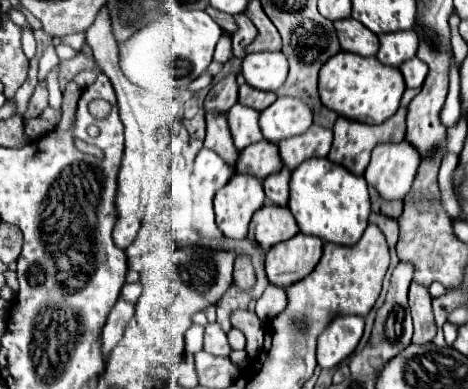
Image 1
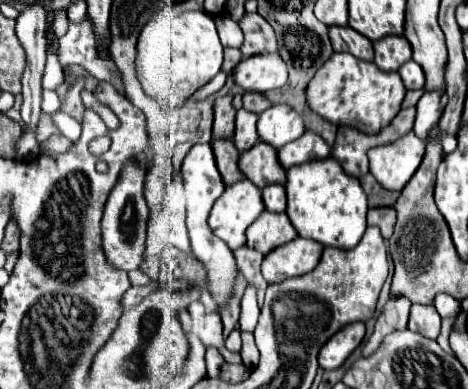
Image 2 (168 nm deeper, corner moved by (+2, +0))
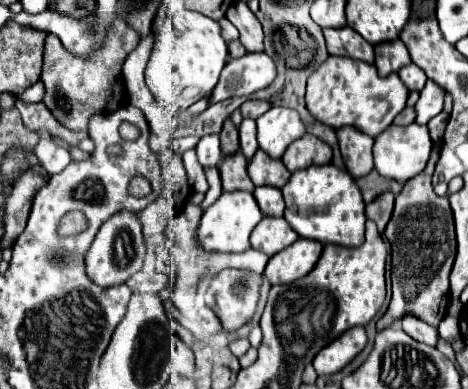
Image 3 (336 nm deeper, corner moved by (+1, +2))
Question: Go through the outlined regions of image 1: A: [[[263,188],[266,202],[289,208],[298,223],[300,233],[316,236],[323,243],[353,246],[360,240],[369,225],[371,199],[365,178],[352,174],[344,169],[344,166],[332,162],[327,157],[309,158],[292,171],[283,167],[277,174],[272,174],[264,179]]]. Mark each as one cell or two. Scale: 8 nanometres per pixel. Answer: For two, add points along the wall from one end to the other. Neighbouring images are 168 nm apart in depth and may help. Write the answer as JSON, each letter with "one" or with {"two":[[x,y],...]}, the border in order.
{"A":{"two":[[291,171],[288,189],[287,206]]}}

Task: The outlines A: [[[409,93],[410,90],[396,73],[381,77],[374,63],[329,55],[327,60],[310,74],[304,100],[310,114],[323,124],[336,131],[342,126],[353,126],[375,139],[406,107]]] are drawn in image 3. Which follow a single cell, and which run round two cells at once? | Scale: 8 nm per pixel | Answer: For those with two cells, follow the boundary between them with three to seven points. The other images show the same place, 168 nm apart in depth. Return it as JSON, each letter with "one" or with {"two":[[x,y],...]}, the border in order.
{"A":"one"}

